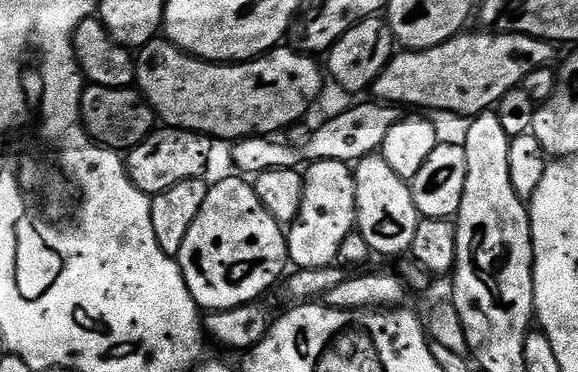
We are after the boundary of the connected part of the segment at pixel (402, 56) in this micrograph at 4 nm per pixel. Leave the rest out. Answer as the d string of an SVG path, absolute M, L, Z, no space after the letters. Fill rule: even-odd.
M480 33L454 35L443 45L426 51L402 50L394 54L383 69L381 76L373 83L371 95L374 100L390 105L408 107L430 107L433 111L450 111L453 115L474 117L483 111L496 108L501 98L514 87L524 84L525 77L535 69L548 67L554 61L554 44L544 39L532 39L530 35L512 33Z

